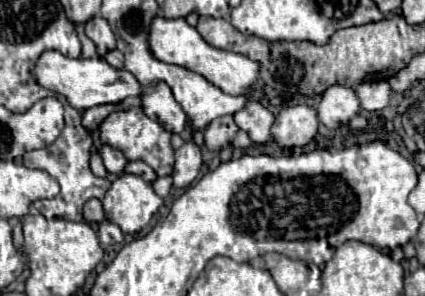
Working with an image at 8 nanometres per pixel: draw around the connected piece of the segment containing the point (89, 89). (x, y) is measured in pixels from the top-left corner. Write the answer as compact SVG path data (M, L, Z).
M46 51L42 57L38 57L34 63L34 79L44 89L64 95L68 103L78 111L86 111L104 103L120 103L126 97L138 97L142 93L142 85L126 69L118 71L104 59L70 59L58 51Z

